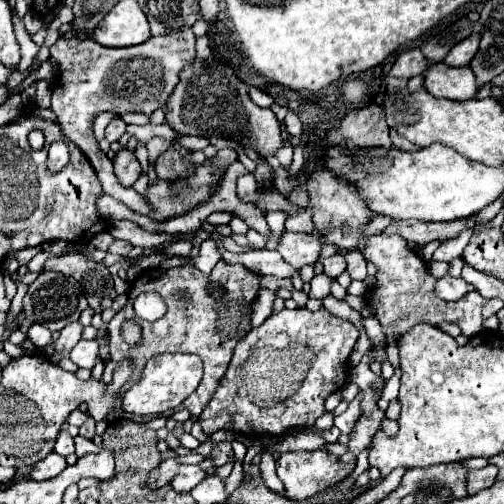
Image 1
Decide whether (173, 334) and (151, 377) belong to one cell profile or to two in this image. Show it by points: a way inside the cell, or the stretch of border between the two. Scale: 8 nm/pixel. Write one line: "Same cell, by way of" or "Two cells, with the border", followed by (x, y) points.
Two cells, with the border (138, 375), (144, 370), (146, 362), (150, 358), (158, 356), (158, 354), (192, 353), (197, 354), (203, 360), (203, 378), (200, 385), (173, 412)

